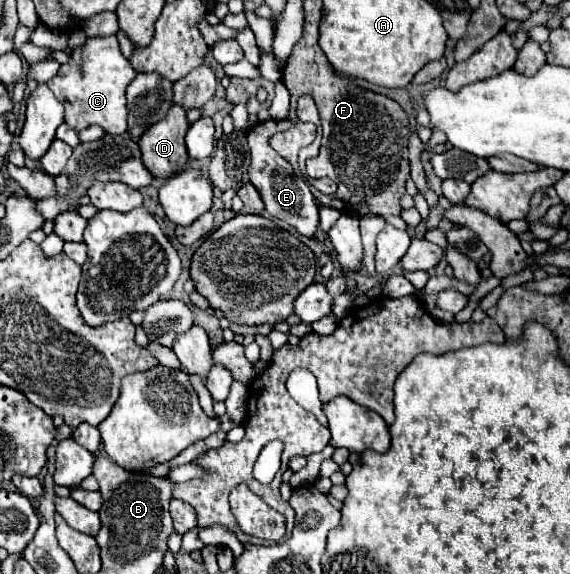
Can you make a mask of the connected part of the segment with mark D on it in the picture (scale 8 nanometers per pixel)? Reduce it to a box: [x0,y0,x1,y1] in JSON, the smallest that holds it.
[141,104,189,178]

